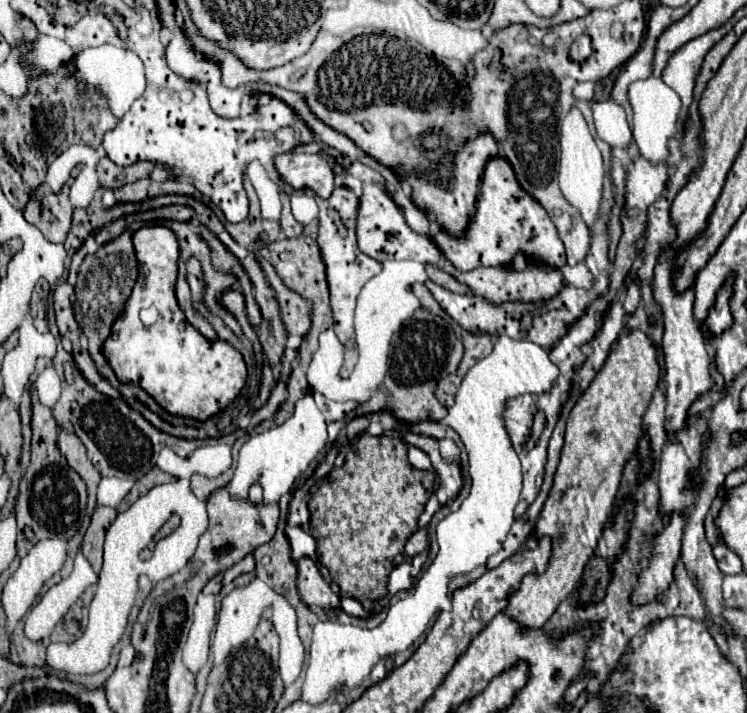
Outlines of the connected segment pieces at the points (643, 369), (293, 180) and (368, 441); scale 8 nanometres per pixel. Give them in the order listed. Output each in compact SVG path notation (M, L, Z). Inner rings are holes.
M626 329L614 343L604 367L570 411L554 485L534 531L536 537L552 537L554 555L540 577L526 575L522 579L520 591L512 595L504 611L522 625L542 627L556 611L558 603L570 595L580 581L584 567L602 537L608 513L612 511L622 467L642 437L642 415L658 387L658 381L660 365L654 343L644 331Z
M282 153L276 157L276 167L286 183L296 189L310 187L322 199L328 199L334 191L334 171L322 155L306 153Z
M362 433L354 445L354 457L352 453L346 455L346 463L342 467L334 467L324 477L318 493L308 503L310 533L318 541L318 561L328 567L332 581L340 587L340 593L358 599L366 611L372 611L376 599L388 595L388 575L396 567L396 557L404 553L406 539L418 529L416 521L430 499L432 489L428 489L428 483L432 481L432 475L430 479L428 475L428 471L418 471L410 465L408 447L402 439Z

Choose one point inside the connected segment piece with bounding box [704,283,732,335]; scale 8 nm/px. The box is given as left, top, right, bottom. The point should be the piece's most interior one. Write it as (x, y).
(719, 318)

